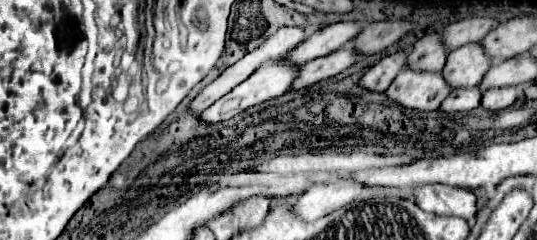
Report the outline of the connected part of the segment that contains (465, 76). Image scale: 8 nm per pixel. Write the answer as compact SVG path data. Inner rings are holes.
M473 42L467 46L461 46L457 50L451 50L447 56L447 64L443 68L445 80L453 88L471 88L479 86L485 78L487 70L491 68L493 60L481 46L481 42Z

